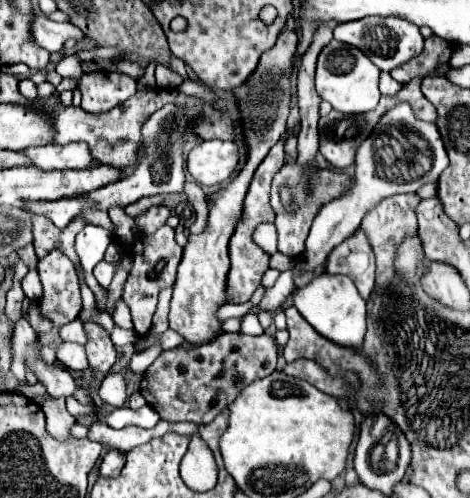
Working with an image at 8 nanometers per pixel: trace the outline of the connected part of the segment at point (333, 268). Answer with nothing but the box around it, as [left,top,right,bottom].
[327,229,375,301]

